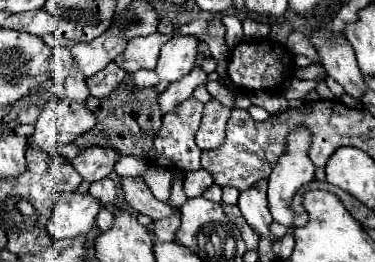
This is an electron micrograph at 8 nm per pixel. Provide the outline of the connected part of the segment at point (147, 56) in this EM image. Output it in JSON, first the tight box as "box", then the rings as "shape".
{"box":[115,32,171,74],"shape":[[[159,32],[151,36],[141,36],[141,38],[131,38],[125,52],[115,58],[115,64],[123,68],[127,74],[133,74],[141,68],[145,70],[155,70],[157,66],[157,56],[161,46],[169,40],[171,36],[163,36]]]}

